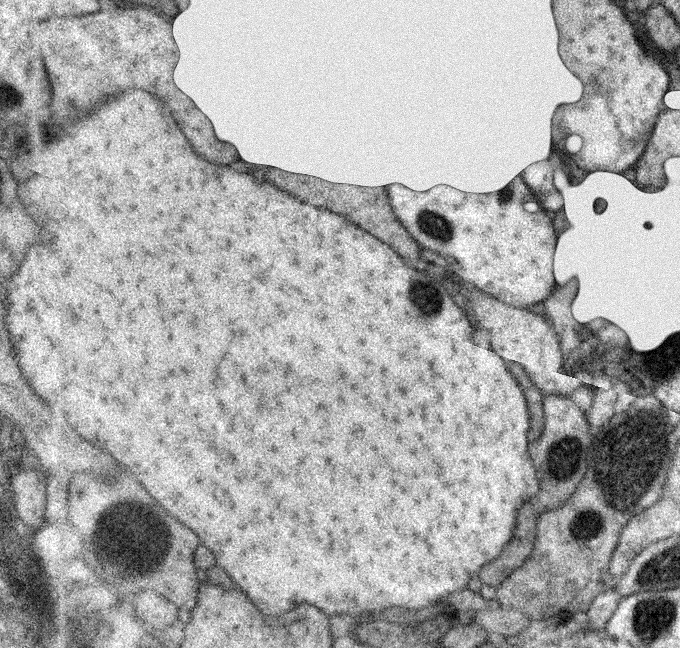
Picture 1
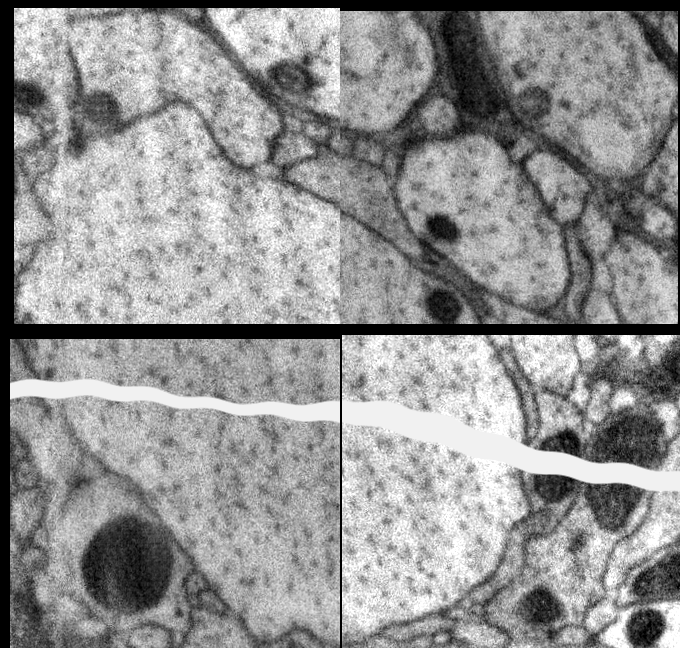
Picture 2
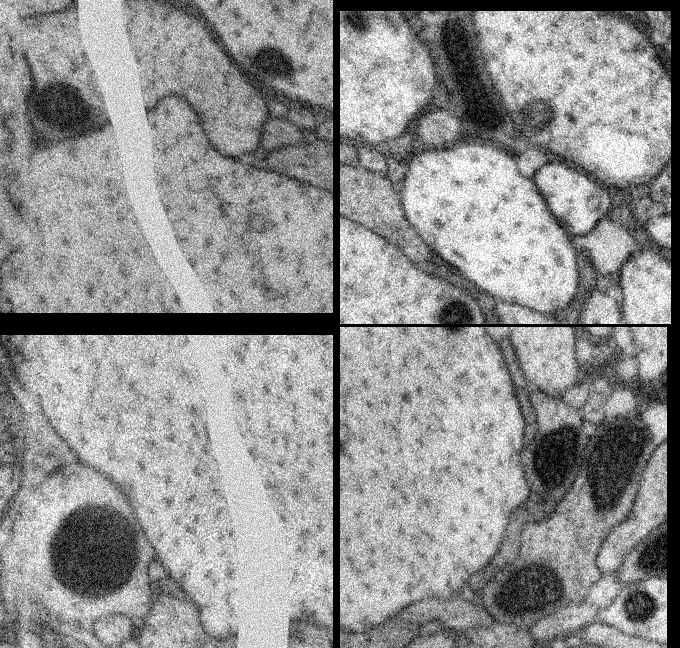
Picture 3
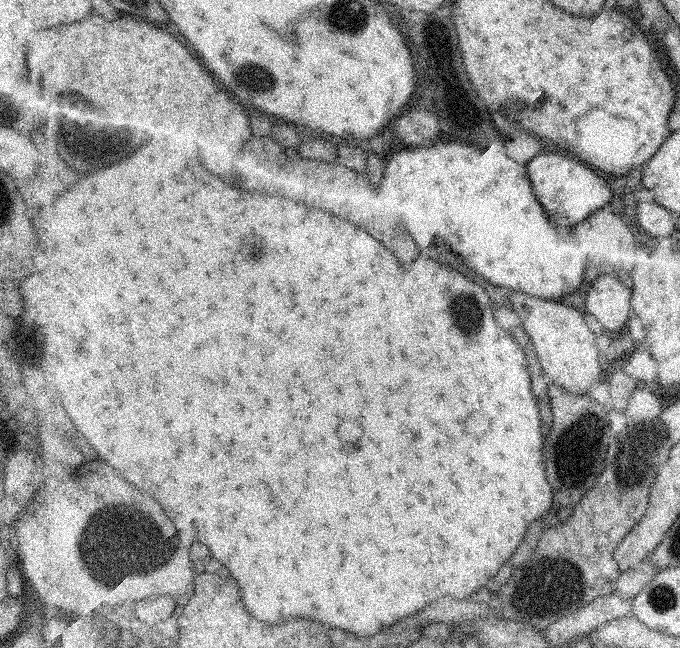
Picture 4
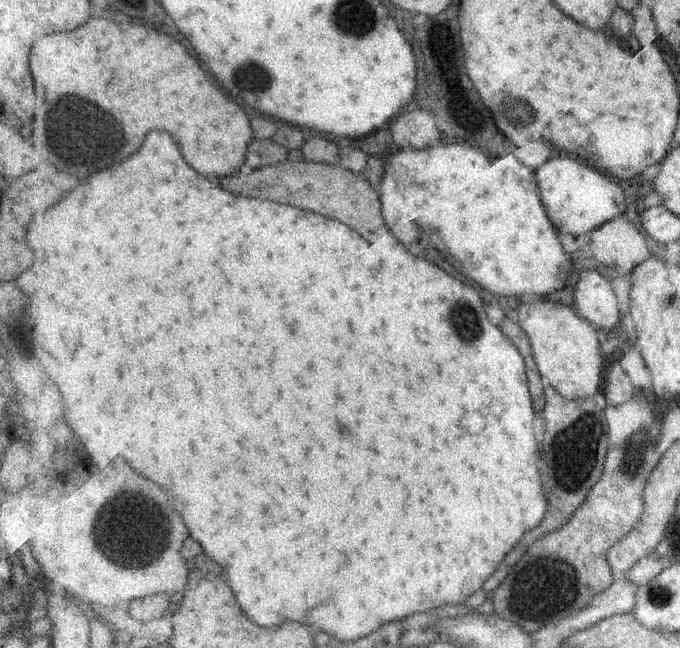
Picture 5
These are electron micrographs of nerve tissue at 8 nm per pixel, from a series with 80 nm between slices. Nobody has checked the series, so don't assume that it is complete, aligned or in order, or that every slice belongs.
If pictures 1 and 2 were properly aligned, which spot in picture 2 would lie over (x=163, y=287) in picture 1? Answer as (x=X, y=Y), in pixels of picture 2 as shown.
(x=166, y=278)

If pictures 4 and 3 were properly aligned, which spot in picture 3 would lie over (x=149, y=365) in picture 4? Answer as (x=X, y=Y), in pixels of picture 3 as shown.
(x=133, y=367)

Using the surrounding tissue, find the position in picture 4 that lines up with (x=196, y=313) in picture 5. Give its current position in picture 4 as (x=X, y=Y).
(x=205, y=316)

